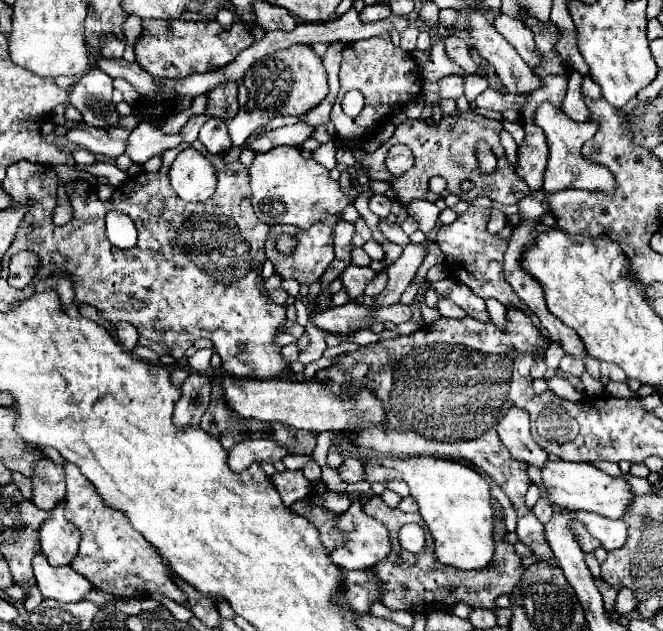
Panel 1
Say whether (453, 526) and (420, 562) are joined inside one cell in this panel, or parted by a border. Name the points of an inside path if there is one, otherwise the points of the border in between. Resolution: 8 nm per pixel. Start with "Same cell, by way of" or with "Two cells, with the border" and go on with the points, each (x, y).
Two cells, with the border (434, 546), (436, 560), (446, 566), (460, 570), (481, 570), (486, 568), (492, 561), (495, 550), (493, 537), (495, 511)

